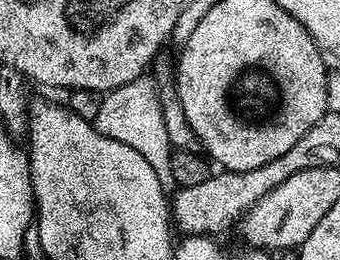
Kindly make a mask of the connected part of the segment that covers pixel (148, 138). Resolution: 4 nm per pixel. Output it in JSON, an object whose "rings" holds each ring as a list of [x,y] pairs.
{"rings":[[[147,80],[129,82],[127,86],[107,93],[101,99],[98,114],[93,118],[93,124],[100,133],[112,140],[120,140],[120,144],[128,144],[128,148],[136,148],[148,164],[152,164],[152,172],[160,180],[164,188],[175,185],[173,174],[170,171],[172,147],[168,140],[168,131],[165,128],[163,99],[158,99],[158,90]]]}

